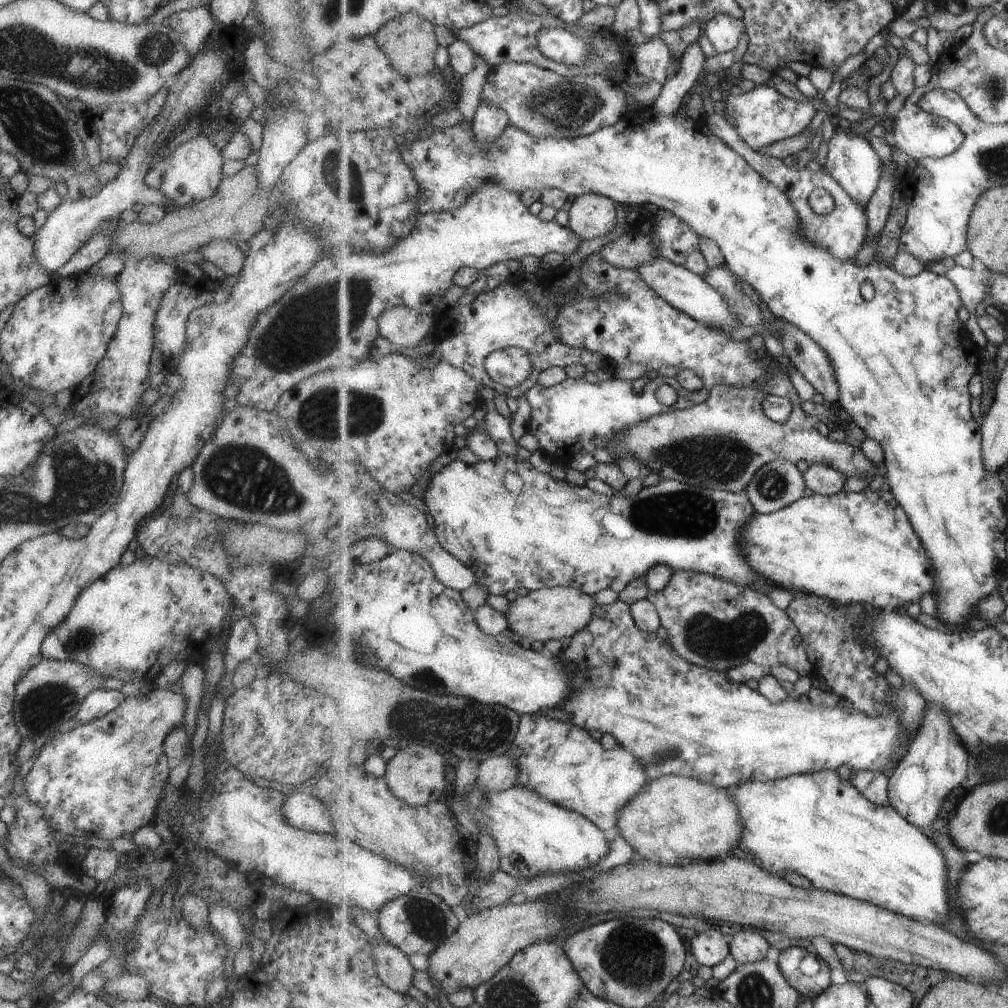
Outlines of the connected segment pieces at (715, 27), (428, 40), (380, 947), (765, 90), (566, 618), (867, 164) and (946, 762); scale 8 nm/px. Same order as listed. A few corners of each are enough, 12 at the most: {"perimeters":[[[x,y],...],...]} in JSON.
{"perimeters":[[[719,14],[703,27],[716,53],[733,50],[742,20]],[[417,10],[376,38],[401,74],[439,71],[436,25]],[[382,938],[374,946],[378,975],[407,994],[416,968],[398,946]],[[756,85],[724,112],[760,152],[803,133],[818,104]],[[575,587],[509,602],[508,634],[529,642],[572,637],[594,616]],[[840,130],[824,168],[866,207],[885,161],[871,138]],[[931,703],[922,733],[891,772],[889,792],[933,836],[970,752]]]}

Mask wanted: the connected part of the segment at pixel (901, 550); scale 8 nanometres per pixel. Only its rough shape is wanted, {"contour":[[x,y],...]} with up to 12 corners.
{"contour":[[887,485],[755,513],[750,565],[885,612],[938,589]]}

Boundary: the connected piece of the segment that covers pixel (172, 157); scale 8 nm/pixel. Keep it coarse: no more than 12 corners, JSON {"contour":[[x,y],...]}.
{"contour":[[200,133],[157,164],[174,208],[209,198],[220,150]]}

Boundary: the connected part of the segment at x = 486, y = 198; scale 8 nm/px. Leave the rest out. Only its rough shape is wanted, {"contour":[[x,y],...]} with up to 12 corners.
{"contour":[[487,181],[386,253],[325,254],[263,309],[227,384],[273,411],[371,357],[379,317],[459,269],[583,239]]}

